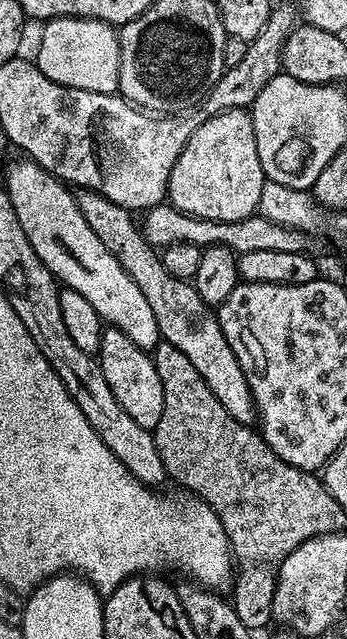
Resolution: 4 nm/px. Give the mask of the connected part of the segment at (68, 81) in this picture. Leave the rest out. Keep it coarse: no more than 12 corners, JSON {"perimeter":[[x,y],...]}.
{"perimeter":[[49,20],[34,63],[67,88],[115,93],[120,38],[100,20]]}

